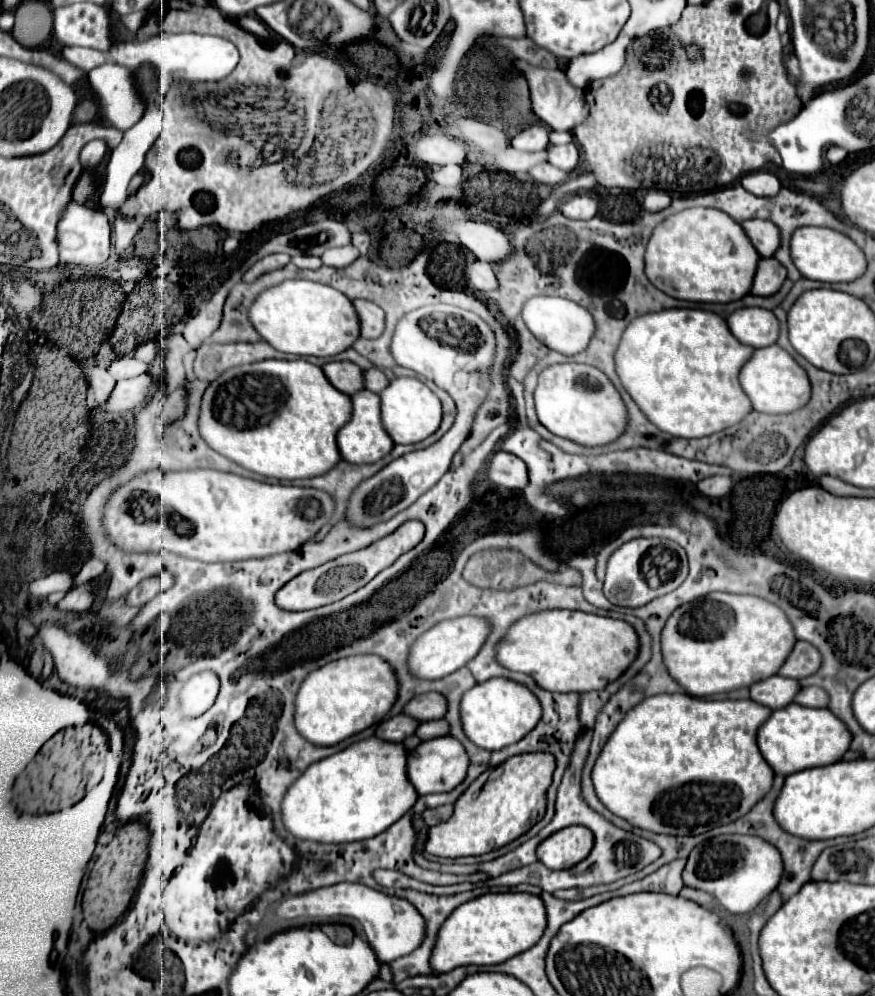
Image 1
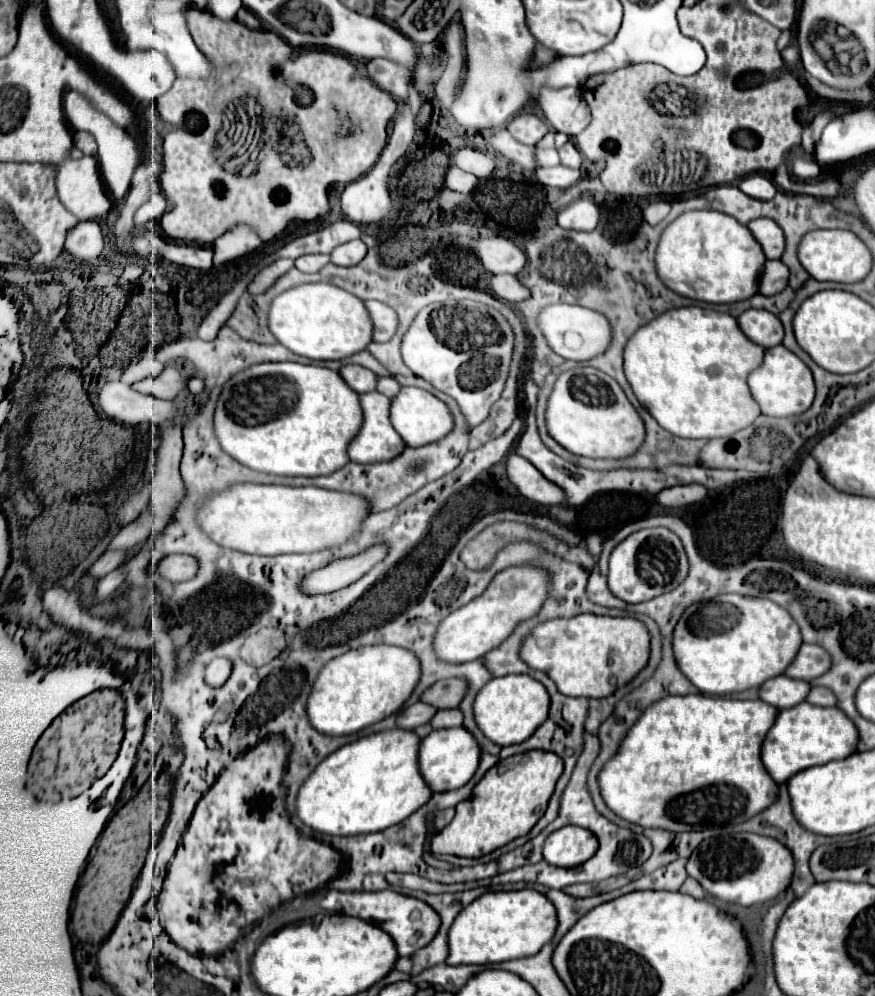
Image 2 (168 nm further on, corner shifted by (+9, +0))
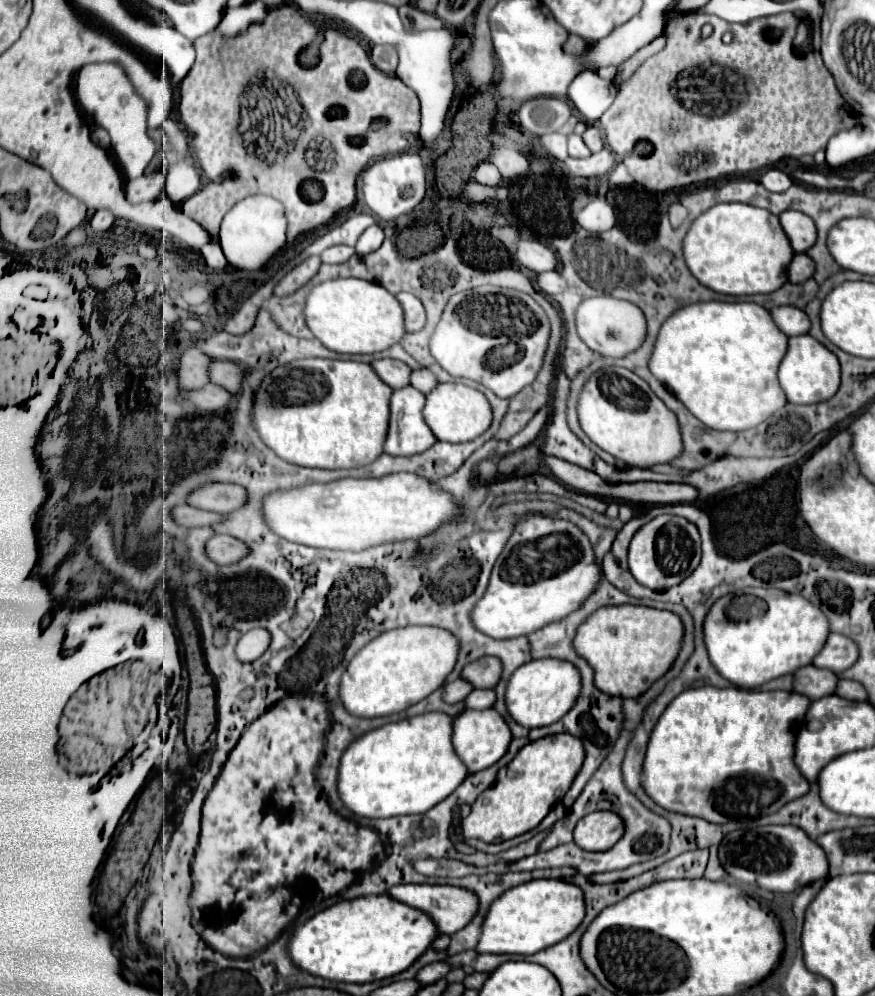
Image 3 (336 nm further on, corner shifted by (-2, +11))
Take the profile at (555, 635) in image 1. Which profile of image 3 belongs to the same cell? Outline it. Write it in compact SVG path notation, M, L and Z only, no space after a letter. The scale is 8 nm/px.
M612 605L596 609L578 629L572 649L594 669L594 687L606 695L638 697L674 663L682 641L682 623L670 611L642 605Z

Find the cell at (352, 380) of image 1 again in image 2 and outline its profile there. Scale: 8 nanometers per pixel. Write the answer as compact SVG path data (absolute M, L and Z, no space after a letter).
M343 366L339 372L355 392L359 392L359 394L375 392L375 386L379 380L379 376L375 372L369 372L367 368L361 368L361 366Z

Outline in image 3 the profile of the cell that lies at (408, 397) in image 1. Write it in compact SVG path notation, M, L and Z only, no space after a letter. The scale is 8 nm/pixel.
M440 383L436 385L430 393L426 393L426 403L422 409L424 421L440 441L450 441L450 443L464 443L480 437L490 421L492 421L492 409L486 401L486 397L462 383Z

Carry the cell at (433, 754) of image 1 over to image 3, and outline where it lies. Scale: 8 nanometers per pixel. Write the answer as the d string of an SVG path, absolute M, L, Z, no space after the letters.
M466 709L460 715L456 715L452 721L454 751L470 773L476 773L476 771L482 771L486 767L494 765L506 753L510 739L512 739L512 735L510 735L508 725L494 709L484 709L484 711Z

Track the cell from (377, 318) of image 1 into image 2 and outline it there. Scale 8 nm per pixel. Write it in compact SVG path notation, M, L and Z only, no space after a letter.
M369 300L365 302L369 314L371 314L371 320L373 320L373 326L375 326L375 334L373 334L373 340L375 342L387 342L393 338L393 334L397 332L397 326L399 326L399 318L397 318L397 312L383 304L383 302L377 302L377 300Z

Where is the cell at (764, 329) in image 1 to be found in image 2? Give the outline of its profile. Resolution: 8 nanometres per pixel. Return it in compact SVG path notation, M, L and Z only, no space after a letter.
M747 310L737 320L739 320L741 330L755 344L771 348L771 346L777 346L777 344L783 342L783 336L785 336L783 324L771 312L765 312L765 310Z

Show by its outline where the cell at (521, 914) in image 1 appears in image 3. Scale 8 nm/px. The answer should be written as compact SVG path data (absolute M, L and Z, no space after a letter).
M534 879L504 891L492 901L488 913L482 921L482 937L476 945L478 953L514 953L532 955L540 949L562 941L570 931L574 931L584 919L584 899L580 887L554 881L554 879Z

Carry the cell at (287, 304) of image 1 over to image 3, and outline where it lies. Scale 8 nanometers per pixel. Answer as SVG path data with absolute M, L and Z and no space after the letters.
M332 279L310 289L304 303L304 319L312 335L330 351L354 355L376 353L398 343L404 331L404 315L400 303L378 283L364 279Z

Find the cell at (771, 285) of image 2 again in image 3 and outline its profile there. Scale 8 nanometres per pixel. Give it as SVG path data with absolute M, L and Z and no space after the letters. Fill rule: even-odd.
M796 253L788 265L788 281L800 283L810 279L812 273L814 273L814 261L806 253ZM806 267L808 267L808 275L806 275Z

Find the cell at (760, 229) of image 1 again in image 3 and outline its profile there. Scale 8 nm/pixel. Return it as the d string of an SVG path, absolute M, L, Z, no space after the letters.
M784 211L778 217L780 217L780 225L782 225L794 253L804 253L806 249L810 249L814 245L816 227L808 215L804 215L800 211Z

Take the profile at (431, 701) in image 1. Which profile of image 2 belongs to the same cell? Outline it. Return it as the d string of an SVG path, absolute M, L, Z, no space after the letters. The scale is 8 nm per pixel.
M449 678L449 680L435 682L423 694L421 700L437 706L439 710L445 710L445 708L457 708L461 704L461 696L465 696L465 680Z

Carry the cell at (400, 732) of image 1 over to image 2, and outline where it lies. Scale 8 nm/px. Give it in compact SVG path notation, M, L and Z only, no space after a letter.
M415 702L415 704L411 704L409 708L405 708L399 714L397 722L399 722L401 728L413 730L413 728L417 728L421 724L427 724L435 716L435 712L437 712L437 708L433 708L433 706L425 704L425 702Z

